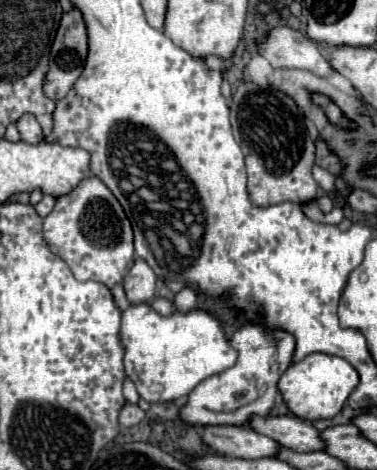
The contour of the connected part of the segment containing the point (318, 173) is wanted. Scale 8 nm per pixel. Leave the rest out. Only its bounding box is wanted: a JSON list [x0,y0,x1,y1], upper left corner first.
[312,167,336,193]

